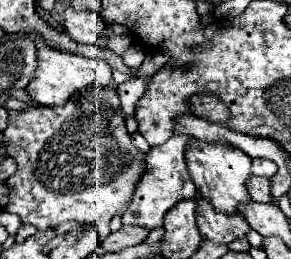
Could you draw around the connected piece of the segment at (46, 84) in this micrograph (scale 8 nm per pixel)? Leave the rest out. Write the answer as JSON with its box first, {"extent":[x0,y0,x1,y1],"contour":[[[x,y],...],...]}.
{"extent":[26,47,116,105],"contour":[[[40,47],[38,53],[36,53],[36,61],[38,61],[38,65],[36,65],[36,71],[34,71],[26,91],[32,97],[32,101],[36,101],[40,105],[60,105],[70,95],[74,95],[76,91],[80,91],[84,87],[90,87],[92,83],[116,87],[114,79],[112,79],[110,65],[100,61],[100,59],[90,59],[90,57],[58,51],[58,49],[52,49],[52,47]]]}

